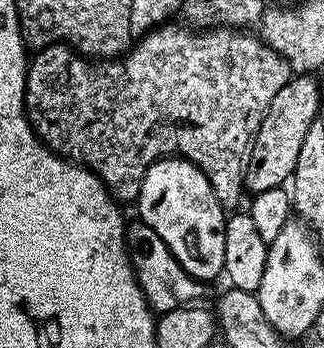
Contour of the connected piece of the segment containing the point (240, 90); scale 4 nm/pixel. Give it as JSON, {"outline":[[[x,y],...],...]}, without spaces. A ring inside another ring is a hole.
{"outline":[[[159,25],[143,34],[125,54],[113,60],[91,60],[75,52],[66,44],[46,46],[29,59],[26,68],[26,84],[46,84],[46,116],[52,124],[62,124],[62,128],[72,128],[72,144],[82,144],[82,159],[80,160],[104,160],[106,179],[102,183],[106,185],[106,191],[110,193],[115,202],[126,204],[129,198],[131,201],[132,196],[137,195],[144,172],[157,158],[177,156],[187,158],[189,162],[200,168],[200,172],[204,172],[204,176],[208,176],[208,184],[212,184],[212,192],[216,192],[216,200],[220,200],[223,210],[237,211],[241,207],[238,205],[242,202],[242,194],[244,195],[244,163],[248,157],[250,143],[254,141],[254,134],[264,120],[272,99],[276,97],[276,92],[280,92],[280,88],[284,88],[284,84],[290,81],[292,77],[290,65],[265,42],[261,42],[258,37],[245,30],[187,28],[185,25],[182,25],[183,27],[170,25]]]}

